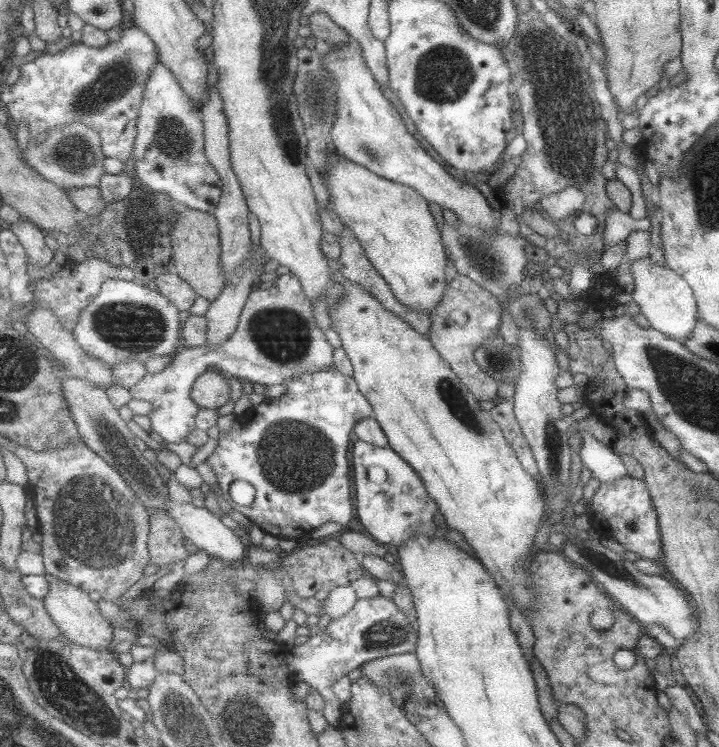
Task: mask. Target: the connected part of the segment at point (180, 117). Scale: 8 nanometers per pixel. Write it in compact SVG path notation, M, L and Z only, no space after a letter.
M158 64L147 82L146 98L138 120L137 142L133 157L134 174L139 186L157 193L169 193L173 200L182 202L191 209L211 213L219 206L225 184L206 153L206 128L202 106L197 106L187 90L178 82L175 74L166 66Z

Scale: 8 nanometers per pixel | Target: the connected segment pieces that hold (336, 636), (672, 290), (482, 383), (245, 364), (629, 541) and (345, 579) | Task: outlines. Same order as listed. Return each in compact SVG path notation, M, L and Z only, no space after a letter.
M381 595L375 598L361 598L347 616L332 620L325 631L309 637L301 645L293 646L288 661L296 680L305 682L321 692L326 700L326 707L323 709L325 718L331 725L340 727L344 721L346 707L335 694L335 683L348 676L351 670L360 668L371 660L416 652L419 637L418 628L411 625L410 618L398 608L393 598Z
M649 256L631 260L629 273L633 278L634 288L630 296L640 308L640 313L648 320L650 327L676 340L685 342L698 320L696 300L692 290L675 272L651 261Z
M453 274L443 302L439 303L439 307L435 307L435 311L431 313L433 328L429 336L434 347L442 353L442 357L457 373L458 379L479 401L491 401L493 397L497 397L499 382L475 364L474 350L483 340L487 340L487 336L499 330L500 311L501 304L495 295L477 285L469 277Z
M293 273L283 274L275 280L275 286L268 290L255 289L246 302L240 316L237 330L229 336L225 344L215 344L201 347L188 347L180 353L175 353L170 364L160 373L147 373L145 378L131 387L131 396L139 400L147 400L153 404L150 414L152 434L165 442L183 442L187 440L189 432L197 428L197 415L201 407L195 403L192 396L195 383L207 371L218 370L228 376L247 379L251 383L259 383L266 388L275 384L285 384L285 380L301 376L305 372L319 372L325 368L335 366L335 347L327 340L325 331L319 327L315 308L311 298L303 289L302 281Z
M627 475L611 483L600 484L598 490L590 496L588 515L593 536L612 540L621 545L625 552L637 554L641 559L657 563L663 560L657 516L642 480Z
M336 537L321 541L317 546L304 546L284 558L284 566L293 580L293 588L301 598L312 599L319 590L329 590L335 586L351 585L353 580L365 574L360 556L345 546Z

